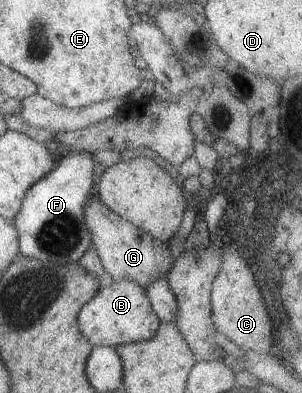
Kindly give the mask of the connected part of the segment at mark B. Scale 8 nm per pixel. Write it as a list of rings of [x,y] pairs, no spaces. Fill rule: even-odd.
[[[114,281],[108,288],[101,288],[80,308],[77,321],[79,331],[94,347],[115,347],[151,339],[160,320],[146,298],[145,290],[134,281]]]

